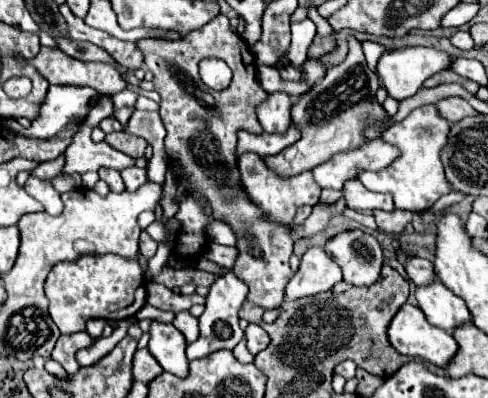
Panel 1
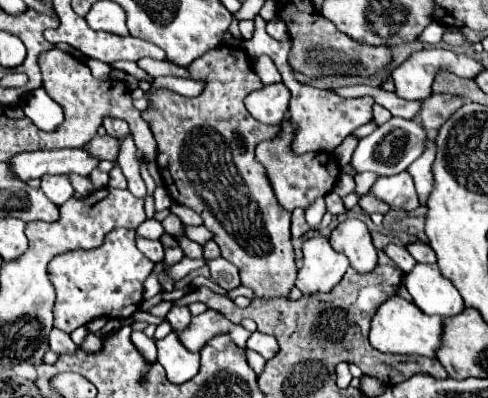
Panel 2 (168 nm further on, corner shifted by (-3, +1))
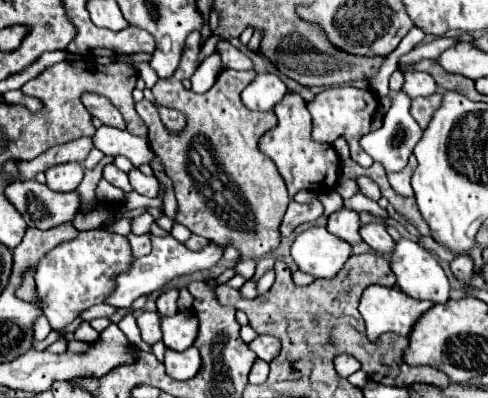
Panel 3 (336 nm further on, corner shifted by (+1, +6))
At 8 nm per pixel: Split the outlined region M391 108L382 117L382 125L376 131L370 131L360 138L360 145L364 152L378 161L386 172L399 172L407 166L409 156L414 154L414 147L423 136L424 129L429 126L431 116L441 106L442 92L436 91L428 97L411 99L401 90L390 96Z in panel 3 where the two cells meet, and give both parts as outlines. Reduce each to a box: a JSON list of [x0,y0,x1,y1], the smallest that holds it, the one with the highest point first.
[[360,90,424,172],[410,91,442,129]]

